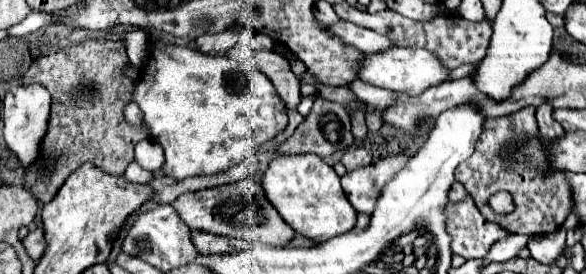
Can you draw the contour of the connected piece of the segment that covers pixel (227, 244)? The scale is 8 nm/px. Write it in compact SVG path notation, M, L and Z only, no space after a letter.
M191 231L191 241L197 247L199 253L205 255L219 255L219 253L229 253L235 251L233 243L229 237L223 235L213 235L213 233L205 233L205 231Z

